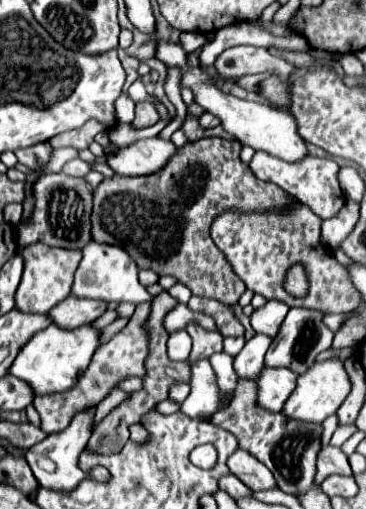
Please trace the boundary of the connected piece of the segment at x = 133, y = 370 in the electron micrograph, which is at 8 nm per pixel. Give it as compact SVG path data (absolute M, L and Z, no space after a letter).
M139 304L135 314L131 316L129 324L117 332L107 344L101 344L101 350L97 350L97 354L93 356L93 362L89 366L89 370L79 378L77 386L69 388L67 392L59 392L59 394L43 394L43 396L35 396L33 406L41 416L41 428L47 434L55 434L65 430L73 416L89 410L89 408L97 408L97 404L113 390L119 386L119 382L123 382L125 378L131 376L145 376L145 358L149 354L149 332L145 330L145 322L149 320L149 312L151 306L149 304Z

